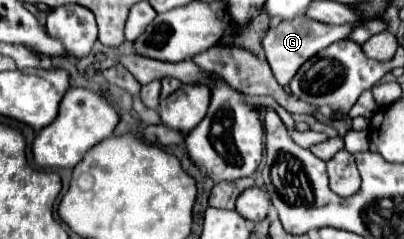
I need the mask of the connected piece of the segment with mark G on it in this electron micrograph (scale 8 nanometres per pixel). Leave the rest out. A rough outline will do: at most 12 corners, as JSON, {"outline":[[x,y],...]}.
{"outline":[[307,16],[267,30],[263,50],[279,86],[355,24]]}

